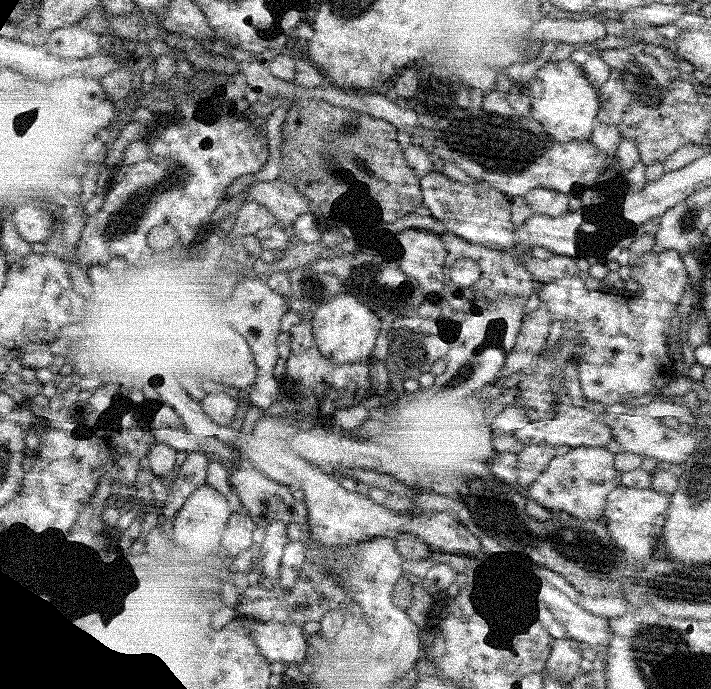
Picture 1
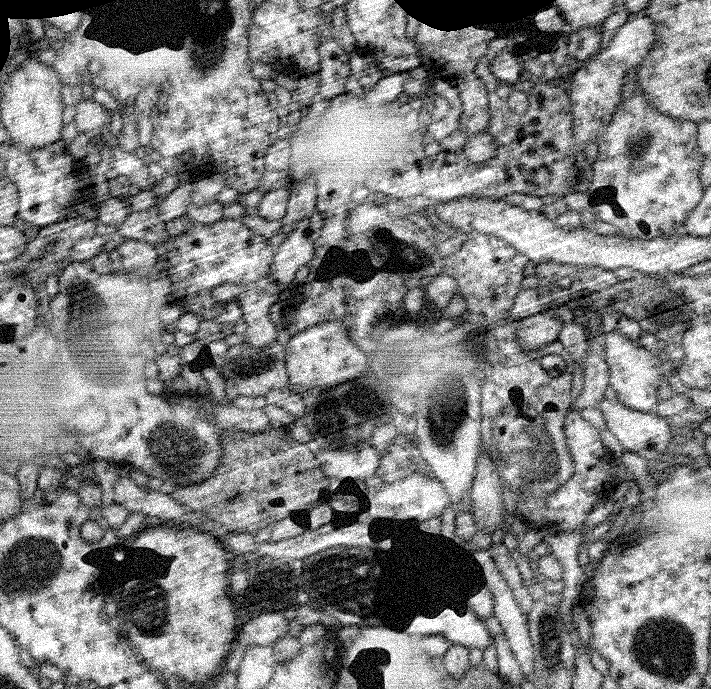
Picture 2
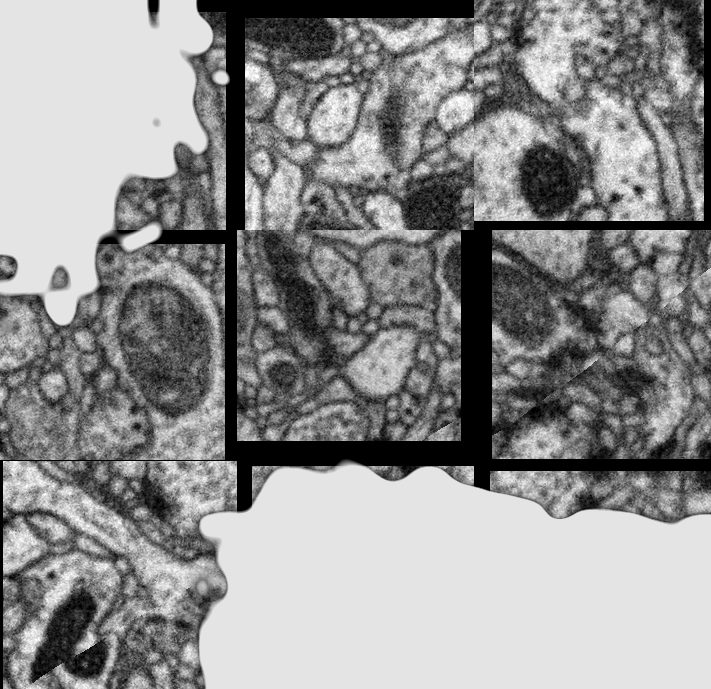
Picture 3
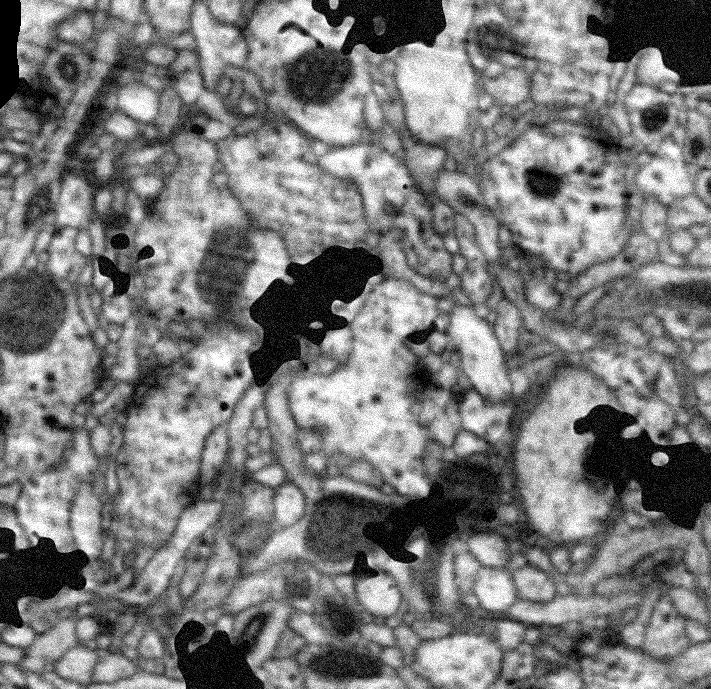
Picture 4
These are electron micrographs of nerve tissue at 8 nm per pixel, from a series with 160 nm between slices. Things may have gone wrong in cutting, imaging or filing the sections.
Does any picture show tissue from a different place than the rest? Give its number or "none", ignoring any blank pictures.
none

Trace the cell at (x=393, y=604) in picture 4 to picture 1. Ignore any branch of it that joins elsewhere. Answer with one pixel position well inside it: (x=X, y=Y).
(x=564, y=102)

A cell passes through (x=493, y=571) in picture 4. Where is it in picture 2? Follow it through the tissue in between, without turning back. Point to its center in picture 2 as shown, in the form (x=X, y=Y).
(x=256, y=668)

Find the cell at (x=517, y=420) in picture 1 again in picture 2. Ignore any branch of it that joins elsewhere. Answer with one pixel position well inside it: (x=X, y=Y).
(x=535, y=332)

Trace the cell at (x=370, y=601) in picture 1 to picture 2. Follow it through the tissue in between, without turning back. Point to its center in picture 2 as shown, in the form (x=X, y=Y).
(x=594, y=92)

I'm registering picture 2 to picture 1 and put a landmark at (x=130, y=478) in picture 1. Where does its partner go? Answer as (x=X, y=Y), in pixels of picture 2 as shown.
(x=269, y=115)

